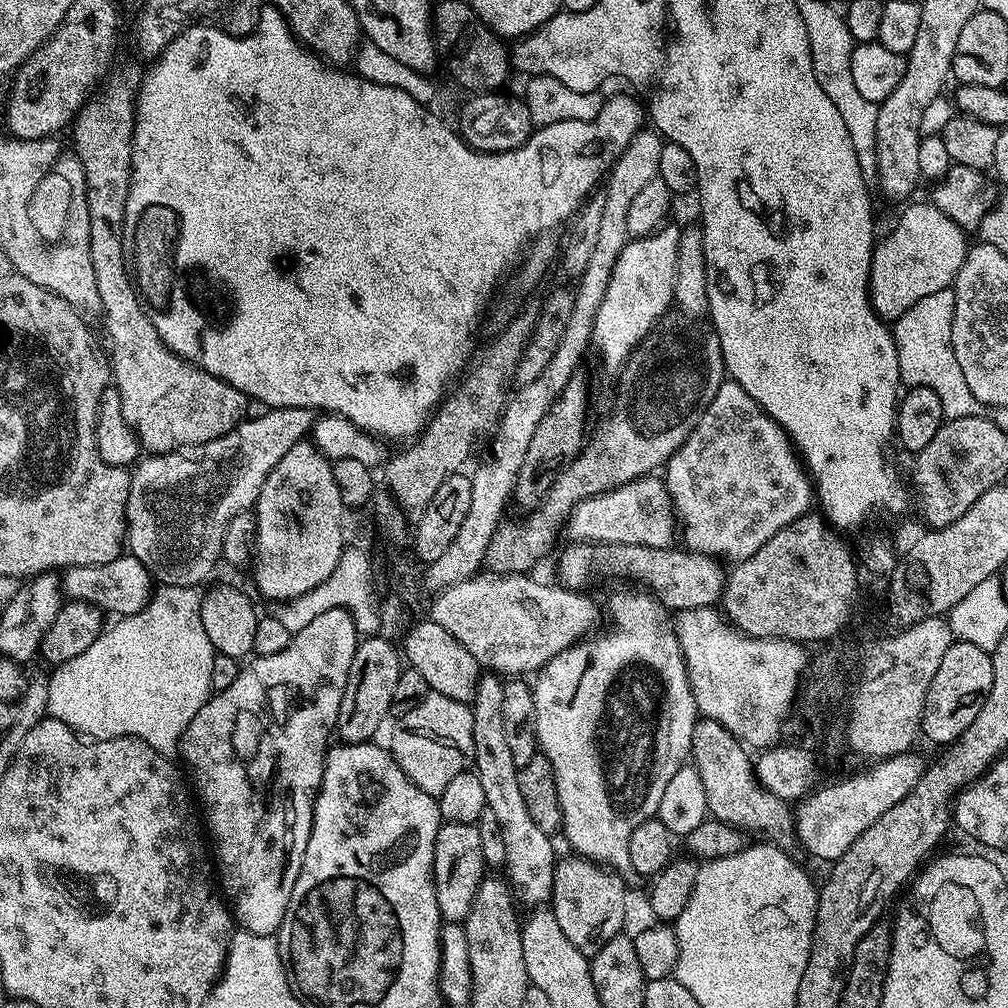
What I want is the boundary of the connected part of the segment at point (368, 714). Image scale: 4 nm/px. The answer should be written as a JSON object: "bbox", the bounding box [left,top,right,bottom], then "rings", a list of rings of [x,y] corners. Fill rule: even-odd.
{"bbox":[335,634,402,744],"rings":[[[372,634],[361,639],[356,646],[354,662],[350,662],[350,670],[346,674],[346,690],[342,694],[342,702],[336,719],[335,735],[346,744],[362,744],[371,741],[377,735],[379,724],[386,720],[391,710],[391,698],[394,688],[398,683],[399,674],[402,669],[402,656],[388,640],[383,640],[383,635]]]}

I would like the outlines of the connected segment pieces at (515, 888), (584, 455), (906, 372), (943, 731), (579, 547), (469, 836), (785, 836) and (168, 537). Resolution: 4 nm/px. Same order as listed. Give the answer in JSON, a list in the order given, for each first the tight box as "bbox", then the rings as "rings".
[{"bbox":[470,674,558,910],"rings":[[[496,674],[481,675],[476,696],[470,701],[473,714],[474,754],[471,767],[482,784],[485,802],[494,810],[498,826],[502,826],[502,843],[506,846],[506,858],[502,865],[503,875],[512,888],[513,897],[525,909],[535,910],[547,905],[552,899],[554,870],[558,863],[553,837],[547,836],[530,818],[522,790],[518,790],[518,769],[506,742],[506,726],[502,726],[502,690],[504,680]]]},{"bbox":[484,322,724,574],"rings":[[[664,322],[641,340],[635,352],[628,357],[623,368],[619,369],[620,381],[616,384],[616,397],[612,400],[612,413],[597,426],[587,437],[586,443],[580,449],[580,455],[568,461],[556,474],[556,480],[550,486],[538,510],[527,513],[525,520],[517,524],[501,522],[492,535],[488,549],[484,554],[484,564],[487,571],[497,574],[524,574],[547,554],[556,540],[556,531],[561,531],[562,525],[572,513],[572,507],[591,496],[609,492],[611,488],[639,477],[655,473],[663,469],[668,459],[686,442],[686,438],[694,430],[698,418],[704,413],[704,407],[718,394],[718,386],[724,383],[724,359],[720,343],[716,341],[711,331],[705,330],[696,336],[700,344],[688,344],[684,332],[676,324]]]},{"bbox":[892,288,982,420],"rings":[[[943,288],[910,306],[894,322],[892,336],[896,340],[898,350],[898,370],[901,385],[908,388],[926,386],[938,394],[942,401],[942,410],[950,420],[975,416],[982,406],[974,394],[970,394],[970,386],[966,386],[966,378],[962,378],[962,366],[958,366],[958,358],[954,358],[952,349],[952,319],[956,294],[952,288]]]},{"bbox":[920,640,992,746],"rings":[[[956,640],[942,654],[942,662],[938,672],[930,682],[930,690],[926,694],[924,713],[920,719],[921,733],[929,736],[939,746],[950,746],[978,718],[978,710],[982,710],[982,702],[986,702],[986,694],[990,694],[992,685],[992,657],[978,646],[970,646],[970,642]]]},{"bbox":[558,542,726,612],"rings":[[[572,542],[567,545],[569,548],[565,550],[560,556],[560,577],[558,577],[559,583],[565,588],[571,588],[573,590],[584,590],[587,589],[588,580],[592,580],[595,576],[625,576],[628,580],[641,580],[643,587],[647,589],[651,595],[655,596],[661,604],[664,605],[665,609],[675,610],[681,612],[684,609],[690,608],[706,608],[715,605],[717,601],[724,595],[724,581],[726,579],[725,569],[720,569],[721,561],[711,556],[703,556],[701,552],[690,552],[683,550],[678,546],[669,546],[666,548],[651,548],[650,546],[638,546],[637,544],[593,544],[591,542]]]},{"bbox":[432,823,486,924],"rings":[[[441,823],[438,838],[434,842],[434,870],[432,881],[438,898],[441,921],[458,924],[470,914],[474,894],[484,881],[486,865],[482,858],[482,838],[473,824]]]},{"bbox":[690,718,798,850],"rings":[[[700,718],[692,727],[690,764],[696,768],[698,778],[702,780],[702,790],[706,790],[709,817],[748,834],[761,832],[764,835],[761,837],[767,838],[777,848],[792,850],[798,844],[793,809],[789,801],[779,800],[756,783],[754,760],[748,755],[749,749],[716,720]]]},{"bbox":[127,408,317,588],"rings":[[[268,408],[261,417],[245,418],[226,434],[222,434],[205,444],[182,446],[173,452],[157,452],[145,455],[130,472],[132,481],[130,482],[130,494],[128,495],[127,551],[134,558],[138,558],[138,562],[142,562],[146,566],[146,570],[152,573],[153,581],[159,582],[161,585],[182,586],[183,588],[194,588],[203,585],[202,582],[211,574],[212,567],[216,564],[216,559],[218,561],[221,559],[224,550],[226,526],[240,512],[247,512],[255,505],[256,499],[260,497],[262,486],[270,474],[270,470],[274,470],[274,466],[278,466],[278,462],[282,462],[282,454],[286,454],[286,450],[290,450],[290,446],[301,443],[309,435],[317,419],[317,413],[311,408]]]}]

